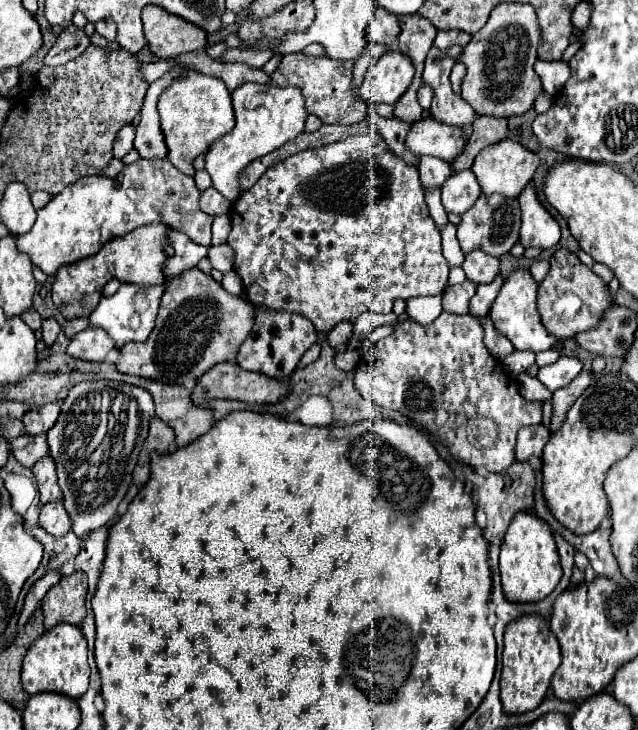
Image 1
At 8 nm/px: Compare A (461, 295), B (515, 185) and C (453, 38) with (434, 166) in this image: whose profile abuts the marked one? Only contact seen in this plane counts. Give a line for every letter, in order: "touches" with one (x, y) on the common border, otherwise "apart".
A: apart
B: apart
C: apart

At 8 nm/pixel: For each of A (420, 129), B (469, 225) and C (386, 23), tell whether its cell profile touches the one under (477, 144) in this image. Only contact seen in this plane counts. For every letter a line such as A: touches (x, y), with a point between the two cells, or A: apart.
A: touches (461, 153)
B: apart
C: apart

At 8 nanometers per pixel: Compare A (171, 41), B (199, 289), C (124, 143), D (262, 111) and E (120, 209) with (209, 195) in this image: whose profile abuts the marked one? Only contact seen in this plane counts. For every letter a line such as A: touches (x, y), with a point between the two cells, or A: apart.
A: apart
B: apart
C: apart
D: touches (221, 193)
E: touches (201, 208)

